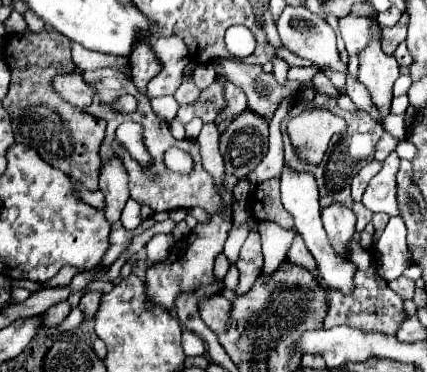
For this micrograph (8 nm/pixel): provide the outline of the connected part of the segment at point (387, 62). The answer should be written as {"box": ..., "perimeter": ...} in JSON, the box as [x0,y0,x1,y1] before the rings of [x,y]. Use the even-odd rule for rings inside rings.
{"box":[359,41,399,117],"perimeter":[[[371,41],[359,53],[359,81],[369,89],[373,103],[381,111],[381,117],[389,113],[391,107],[391,87],[399,77],[399,65],[395,57],[381,51],[379,41]]]}

